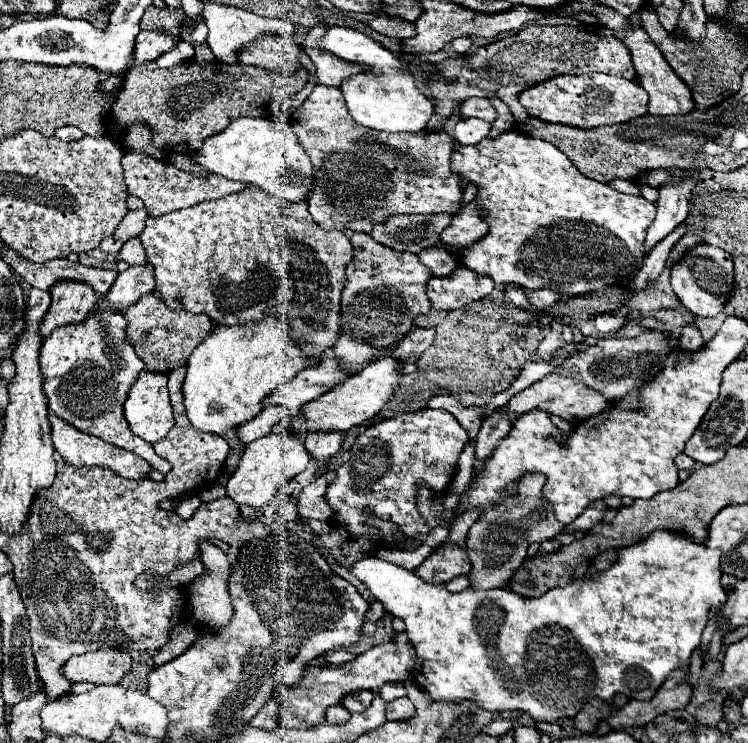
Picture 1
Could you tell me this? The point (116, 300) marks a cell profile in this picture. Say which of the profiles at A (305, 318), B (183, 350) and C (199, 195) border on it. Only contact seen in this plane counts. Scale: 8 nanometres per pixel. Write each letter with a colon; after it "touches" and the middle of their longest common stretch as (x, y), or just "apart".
A: touches (153, 274)
B: touches (137, 301)
C: apart

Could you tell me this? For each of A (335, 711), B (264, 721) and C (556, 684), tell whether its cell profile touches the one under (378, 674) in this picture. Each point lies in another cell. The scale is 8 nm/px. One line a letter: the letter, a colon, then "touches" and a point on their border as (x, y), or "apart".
A: touches (329, 707)
B: touches (278, 709)
C: touches (414, 649)

